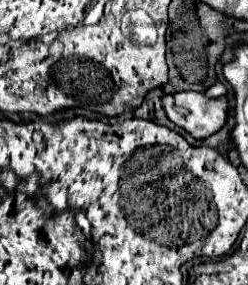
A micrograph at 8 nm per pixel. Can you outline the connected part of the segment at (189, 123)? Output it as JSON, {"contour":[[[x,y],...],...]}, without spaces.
{"contour":[[[180,91],[162,99],[164,111],[172,123],[188,131],[194,139],[206,139],[218,133],[228,119],[228,99],[212,99],[194,91]]]}

